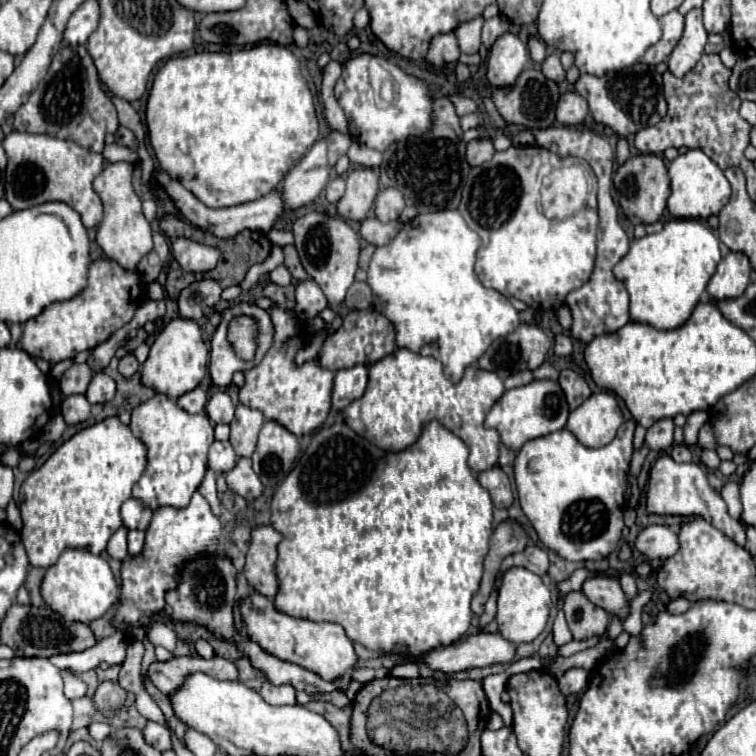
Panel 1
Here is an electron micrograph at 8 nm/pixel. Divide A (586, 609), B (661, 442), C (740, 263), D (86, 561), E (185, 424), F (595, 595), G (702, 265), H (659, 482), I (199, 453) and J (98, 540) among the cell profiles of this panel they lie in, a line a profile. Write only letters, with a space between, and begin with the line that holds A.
A
B
C
D
E I
F
G
H
J

